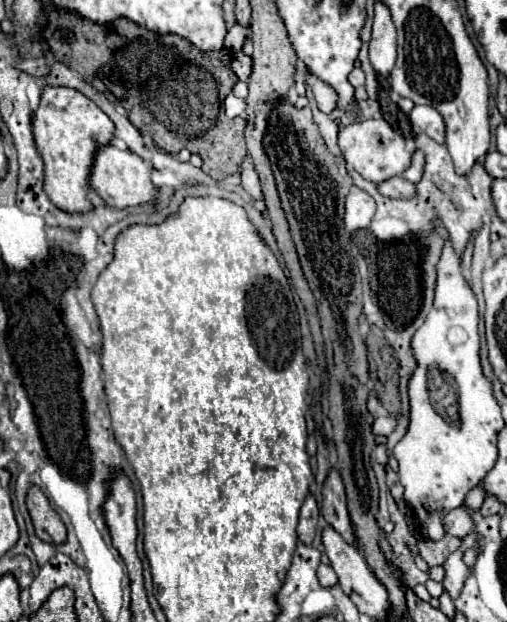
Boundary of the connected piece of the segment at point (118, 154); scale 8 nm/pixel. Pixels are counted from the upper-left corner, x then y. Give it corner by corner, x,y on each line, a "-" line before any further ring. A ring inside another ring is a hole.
112,144
98,148
94,164
92,164
90,186
96,190
100,198
104,198
108,206
120,208
120,210
130,208
130,206
154,206
160,192
160,188
152,184
150,164
146,164
134,152
122,152

